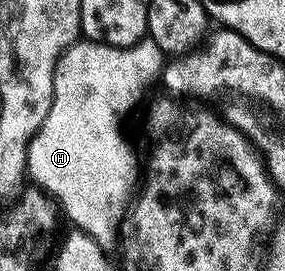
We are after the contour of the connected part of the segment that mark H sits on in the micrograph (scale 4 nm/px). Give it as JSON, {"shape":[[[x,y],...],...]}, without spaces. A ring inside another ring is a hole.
{"shape":[[[147,35],[128,47],[112,47],[99,41],[79,39],[62,52],[62,58],[54,69],[54,102],[48,111],[48,119],[44,119],[28,147],[28,177],[37,188],[54,198],[65,220],[67,217],[75,230],[85,232],[97,245],[110,247],[113,241],[115,244],[119,240],[124,214],[140,181],[140,161],[138,165],[133,147],[122,134],[122,116],[141,103],[146,85],[153,81],[155,84],[163,68],[162,49]]]}

